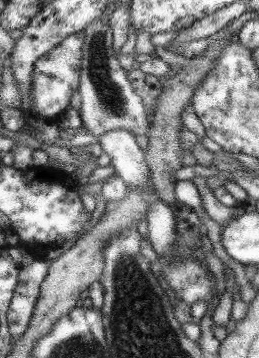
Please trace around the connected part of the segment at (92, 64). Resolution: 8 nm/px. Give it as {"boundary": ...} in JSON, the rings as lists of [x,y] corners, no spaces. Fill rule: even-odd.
{"boundary":[[[103,18],[94,20],[83,31],[81,47],[81,72],[79,92],[81,98],[80,116],[85,129],[99,140],[99,136],[110,130],[128,130],[138,135],[147,135],[151,118],[146,112],[142,98],[130,84],[127,71],[114,58],[113,33],[109,22]]]}

